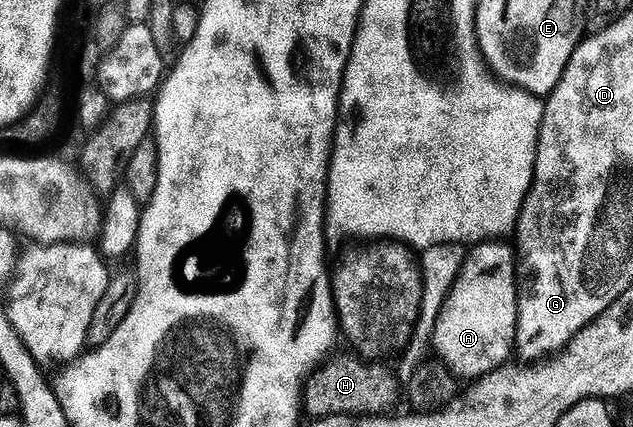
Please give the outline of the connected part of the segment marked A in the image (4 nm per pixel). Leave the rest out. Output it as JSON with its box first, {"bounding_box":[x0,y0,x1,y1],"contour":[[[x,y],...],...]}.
{"bounding_box":[435,241,521,377],"contour":[[[488,241],[474,244],[468,250],[467,260],[457,277],[457,281],[451,290],[451,296],[447,298],[447,304],[443,307],[443,314],[439,316],[437,332],[439,340],[435,347],[440,351],[442,358],[452,368],[464,371],[467,375],[482,377],[498,367],[504,366],[507,359],[517,347],[519,334],[519,317],[521,314],[521,299],[519,303],[519,267],[515,264],[515,251],[507,241]]]}

